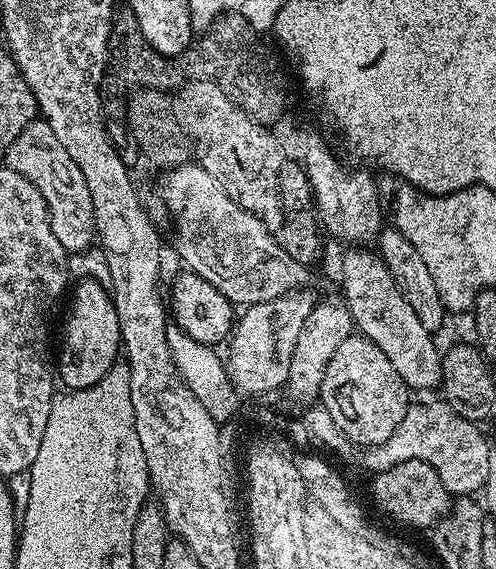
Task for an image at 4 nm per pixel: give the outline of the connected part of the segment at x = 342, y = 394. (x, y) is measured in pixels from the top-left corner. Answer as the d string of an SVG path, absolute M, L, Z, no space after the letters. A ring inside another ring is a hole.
M352 333L348 339L341 341L341 345L337 345L337 353L333 353L325 369L319 390L321 404L336 421L338 429L362 447L379 446L393 436L409 406L407 395L409 396L409 389L401 381L397 369L393 369L389 357L385 357L385 353L381 353L381 349L373 345L373 341L364 339L358 333Z

